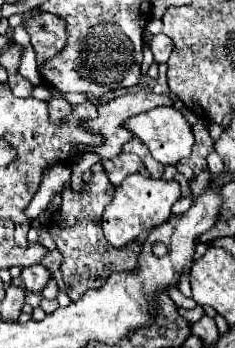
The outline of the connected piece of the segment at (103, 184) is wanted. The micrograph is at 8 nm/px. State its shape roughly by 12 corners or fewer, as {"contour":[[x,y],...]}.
{"contour":[[94,173],[62,193],[50,235],[72,301],[112,271],[136,267],[142,244],[112,247],[100,219],[114,196]]}

